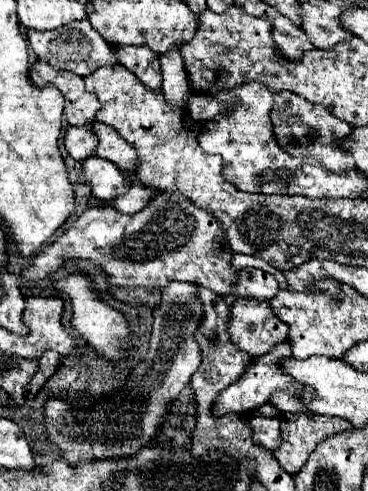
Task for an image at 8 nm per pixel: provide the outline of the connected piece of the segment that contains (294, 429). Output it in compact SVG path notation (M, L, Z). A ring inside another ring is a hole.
M284 413L282 415L282 445L276 449L276 459L280 467L294 475L300 471L300 467L306 463L310 451L324 441L326 437L332 437L334 433L346 431L352 425L348 421L342 421L338 417L328 415L302 415L302 413Z

